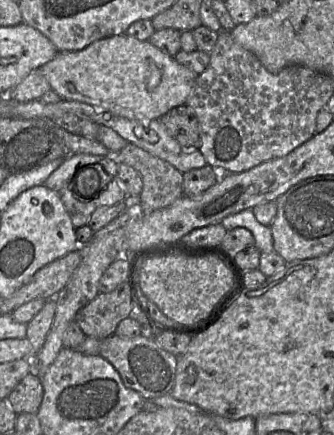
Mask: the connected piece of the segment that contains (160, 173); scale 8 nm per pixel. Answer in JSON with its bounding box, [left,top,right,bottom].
[109,142,183,214]

